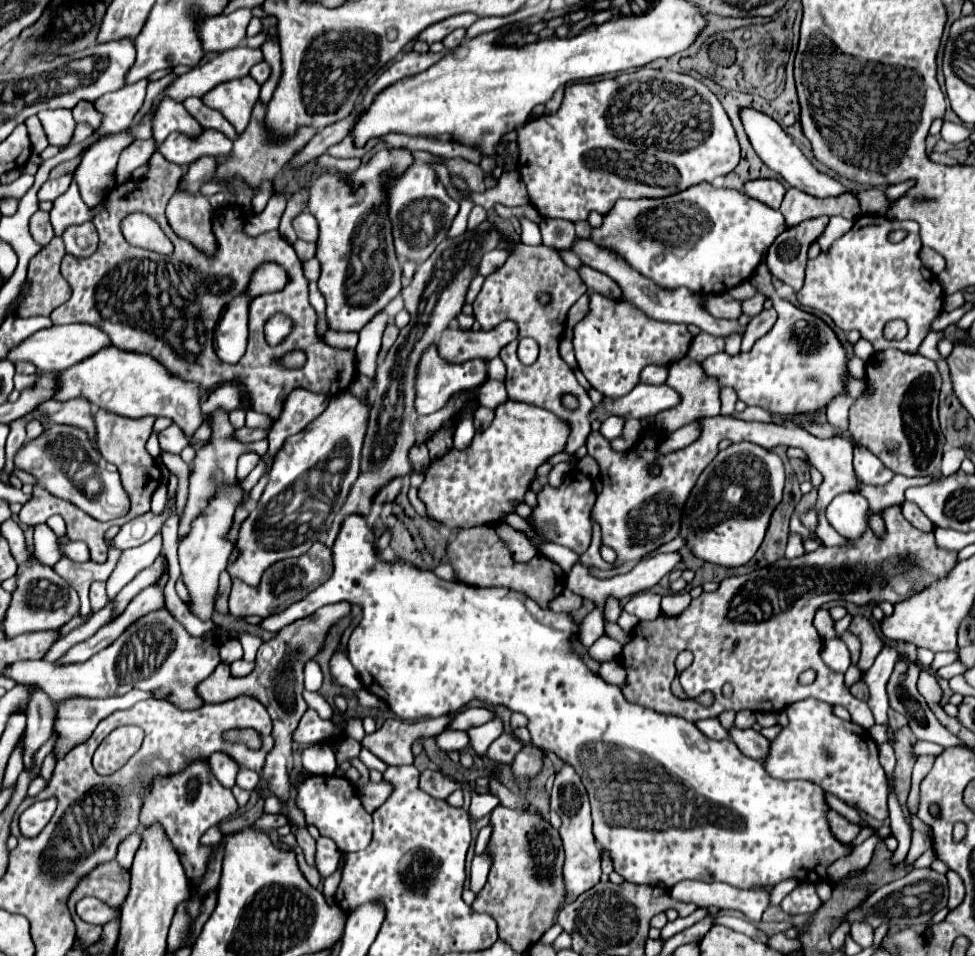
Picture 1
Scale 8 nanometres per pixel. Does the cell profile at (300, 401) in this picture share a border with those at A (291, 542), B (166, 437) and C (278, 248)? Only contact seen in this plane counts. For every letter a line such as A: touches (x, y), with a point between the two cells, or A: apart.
A: touches (300, 430)
B: apart
C: touches (293, 390)

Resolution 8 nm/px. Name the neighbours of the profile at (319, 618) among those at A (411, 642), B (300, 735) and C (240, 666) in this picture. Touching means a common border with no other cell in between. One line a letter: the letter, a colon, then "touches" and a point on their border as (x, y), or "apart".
A: touches (314, 612)
B: touches (298, 724)
C: touches (243, 675)

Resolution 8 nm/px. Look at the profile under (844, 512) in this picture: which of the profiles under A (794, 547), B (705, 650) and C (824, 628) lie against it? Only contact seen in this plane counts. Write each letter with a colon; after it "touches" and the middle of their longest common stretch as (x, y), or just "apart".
A: apart
B: touches (863, 531)
C: apart

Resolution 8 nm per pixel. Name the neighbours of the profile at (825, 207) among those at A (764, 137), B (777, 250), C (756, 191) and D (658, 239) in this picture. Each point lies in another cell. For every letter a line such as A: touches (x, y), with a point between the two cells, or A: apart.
A: touches (816, 196)
B: touches (807, 219)
C: touches (783, 198)
D: touches (784, 217)

